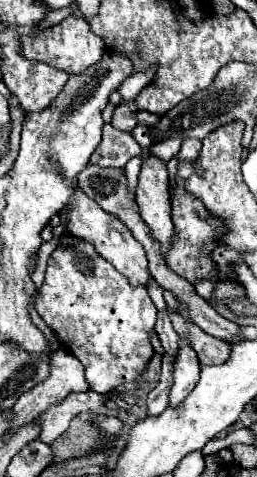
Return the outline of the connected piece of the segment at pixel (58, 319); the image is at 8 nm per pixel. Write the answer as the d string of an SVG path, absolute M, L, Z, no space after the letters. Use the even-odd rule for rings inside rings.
M79 241L75 247L59 247L51 253L47 261L45 281L39 287L35 307L43 321L55 331L63 349L71 351L83 363L89 389L97 393L109 393L123 383L135 381L153 355L149 331L155 327L157 309L151 297L143 287L131 287L125 275L115 271L115 267L107 263L103 257L95 255L91 243Z

